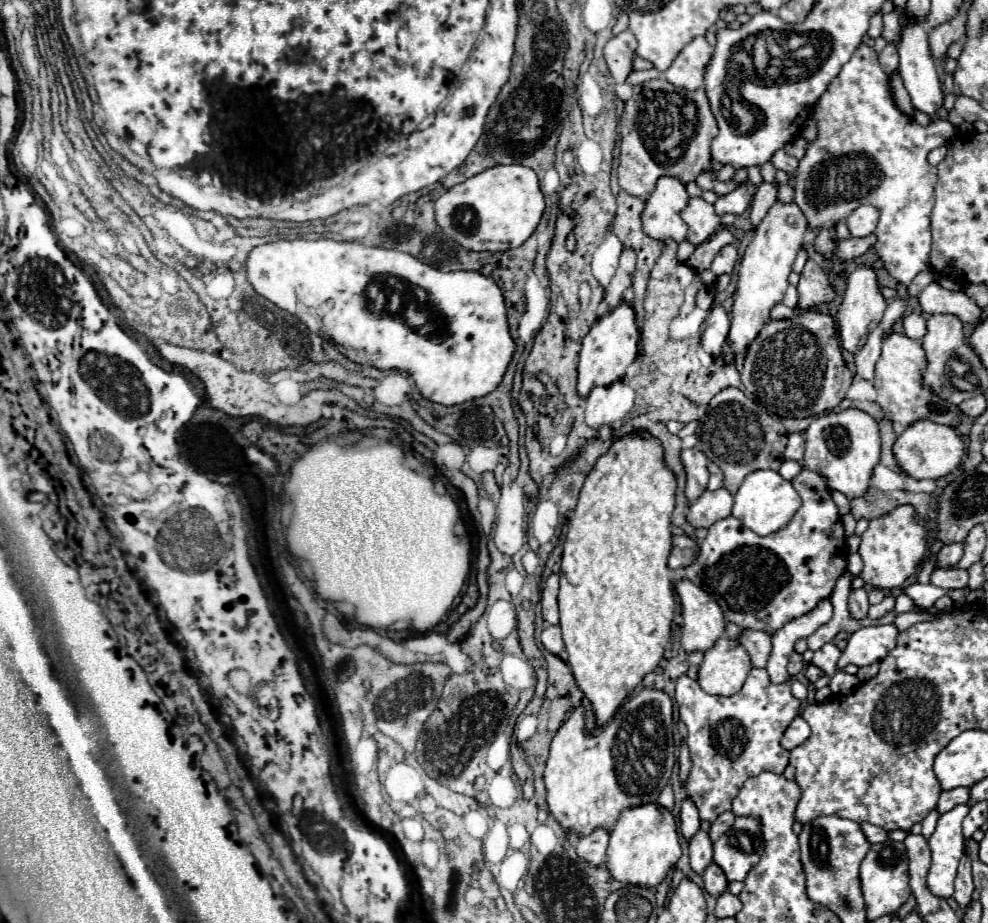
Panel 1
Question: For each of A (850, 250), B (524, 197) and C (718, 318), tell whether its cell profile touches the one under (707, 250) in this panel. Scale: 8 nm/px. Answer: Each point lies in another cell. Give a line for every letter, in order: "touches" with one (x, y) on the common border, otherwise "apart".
A: apart
B: apart
C: apart

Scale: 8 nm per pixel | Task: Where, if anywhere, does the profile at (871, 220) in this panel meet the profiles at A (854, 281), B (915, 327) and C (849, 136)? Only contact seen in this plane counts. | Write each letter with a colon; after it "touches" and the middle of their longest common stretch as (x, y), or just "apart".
A: apart
B: apart
C: touches (869, 205)

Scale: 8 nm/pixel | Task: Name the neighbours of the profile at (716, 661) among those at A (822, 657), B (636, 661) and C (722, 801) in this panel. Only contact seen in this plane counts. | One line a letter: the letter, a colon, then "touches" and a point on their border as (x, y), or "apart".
A: apart
B: apart
C: touches (722, 695)

